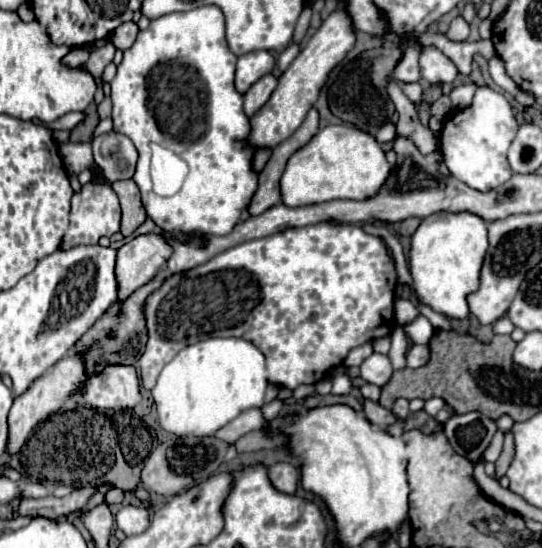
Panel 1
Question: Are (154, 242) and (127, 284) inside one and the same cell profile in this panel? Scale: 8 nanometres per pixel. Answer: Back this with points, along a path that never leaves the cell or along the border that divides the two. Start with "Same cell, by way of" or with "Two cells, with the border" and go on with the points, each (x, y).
Same cell, by way of (136, 259)

